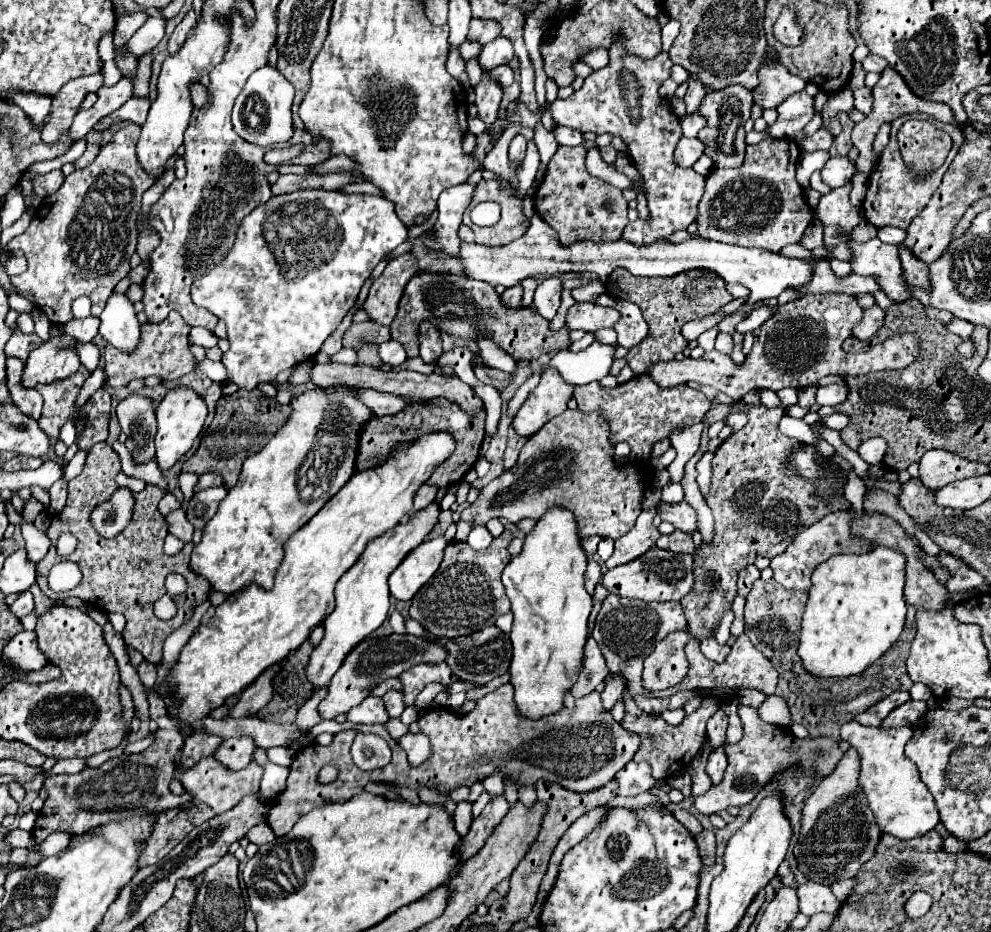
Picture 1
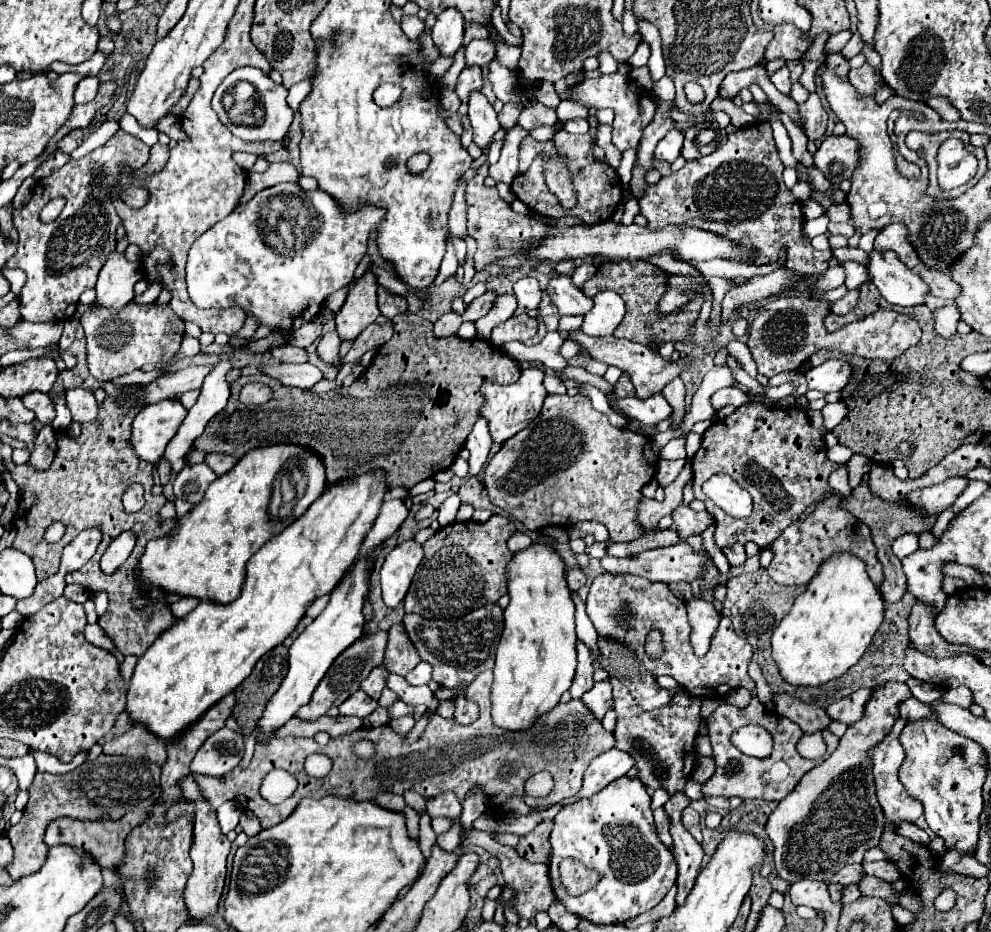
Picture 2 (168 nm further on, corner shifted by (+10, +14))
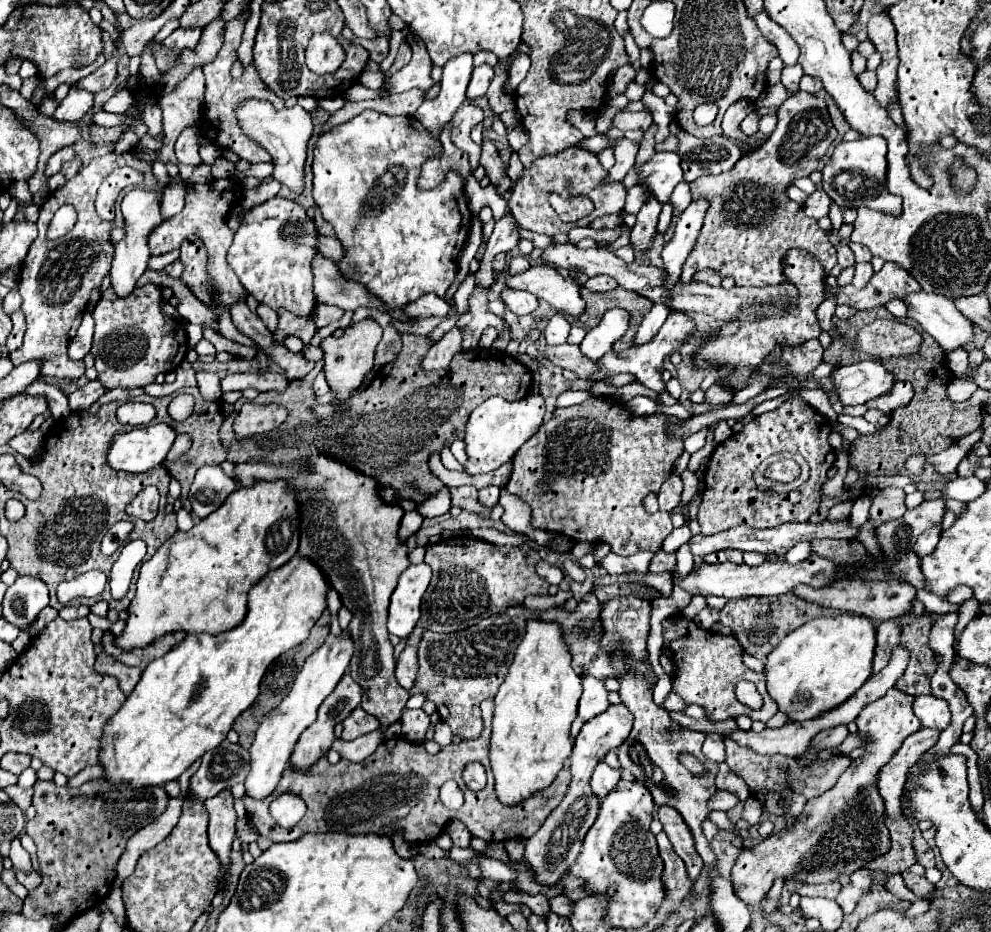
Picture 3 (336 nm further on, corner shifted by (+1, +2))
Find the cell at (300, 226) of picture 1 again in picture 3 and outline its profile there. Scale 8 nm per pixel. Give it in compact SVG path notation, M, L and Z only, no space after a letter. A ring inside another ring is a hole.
M274 196L244 216L226 260L246 292L260 304L276 312L288 310L296 316L312 316L318 306L312 286L312 260L320 254L318 236L320 232L302 204Z

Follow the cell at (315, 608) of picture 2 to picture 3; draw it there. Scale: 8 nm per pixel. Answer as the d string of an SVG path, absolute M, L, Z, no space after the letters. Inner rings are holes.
M408 511L404 514L398 535L402 541L406 541L411 535L415 534L422 526L424 518L417 511Z

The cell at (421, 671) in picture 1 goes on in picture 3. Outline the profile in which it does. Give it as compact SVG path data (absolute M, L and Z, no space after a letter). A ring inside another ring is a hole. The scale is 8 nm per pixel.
M414 630L410 636L408 636L408 642L406 642L406 648L402 650L398 662L396 662L396 678L398 678L398 684L404 686L406 690L410 690L416 682L416 674L418 674L418 644L420 644L420 638L422 638L422 630Z

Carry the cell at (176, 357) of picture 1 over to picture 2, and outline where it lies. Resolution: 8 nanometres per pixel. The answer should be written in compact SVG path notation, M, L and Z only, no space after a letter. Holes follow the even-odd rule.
M129 302L125 308L113 310L89 310L81 318L87 342L87 366L89 374L99 382L111 382L123 374L143 368L145 364L159 364L171 360L183 340L183 320L173 314L169 306L149 304L141 306Z

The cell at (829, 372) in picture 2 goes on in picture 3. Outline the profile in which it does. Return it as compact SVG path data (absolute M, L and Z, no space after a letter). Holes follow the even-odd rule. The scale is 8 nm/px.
M864 360L836 368L830 374L830 380L842 404L864 404L886 394L894 384L890 372L876 360Z

